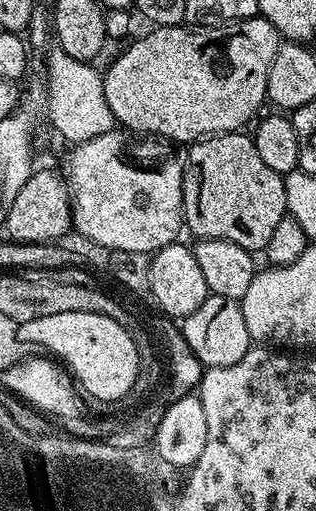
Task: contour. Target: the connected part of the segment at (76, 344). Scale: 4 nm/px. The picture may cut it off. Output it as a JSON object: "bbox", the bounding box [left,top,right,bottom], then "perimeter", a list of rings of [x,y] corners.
{"bbox":[16,313,140,402],"perimeter":[[[54,313],[50,317],[34,317],[34,321],[19,324],[16,336],[53,351],[72,370],[73,377],[80,382],[79,390],[84,390],[89,400],[110,402],[130,395],[140,371],[136,343],[123,326],[126,327],[121,320],[102,317],[98,313]]]}

